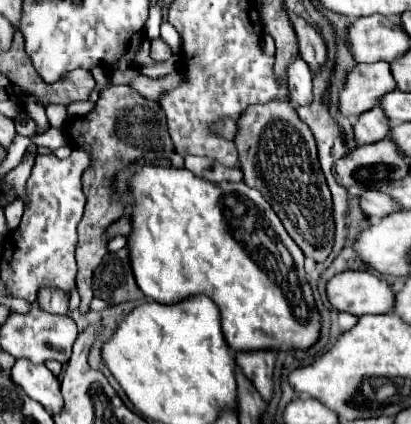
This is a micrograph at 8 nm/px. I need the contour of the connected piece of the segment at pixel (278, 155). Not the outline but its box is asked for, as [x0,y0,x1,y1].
[238,99,334,261]

